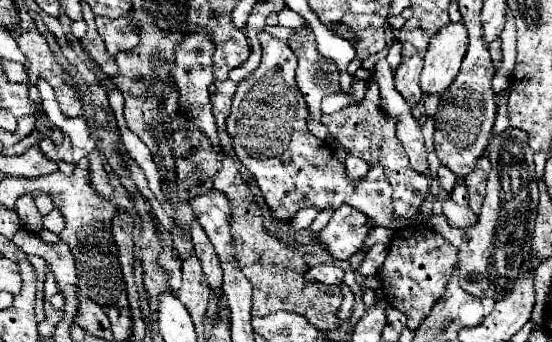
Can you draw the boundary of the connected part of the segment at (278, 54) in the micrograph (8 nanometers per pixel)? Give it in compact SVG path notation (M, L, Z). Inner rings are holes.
M267 32L259 34L259 42L263 48L261 64L251 74L251 80L245 80L237 86L227 132L231 136L233 152L257 180L265 202L273 210L273 216L279 220L289 220L305 206L317 206L319 210L323 210L349 204L373 218L379 226L405 228L409 220L393 214L391 186L389 182L385 182L381 166L371 166L367 176L363 178L363 184L355 188L347 182L345 166L337 160L333 150L327 148L325 142L317 142L317 138L309 134L309 108L305 106L305 100L301 98L295 82L297 56L289 48L289 44ZM393 218L397 220L397 224L391 224Z

